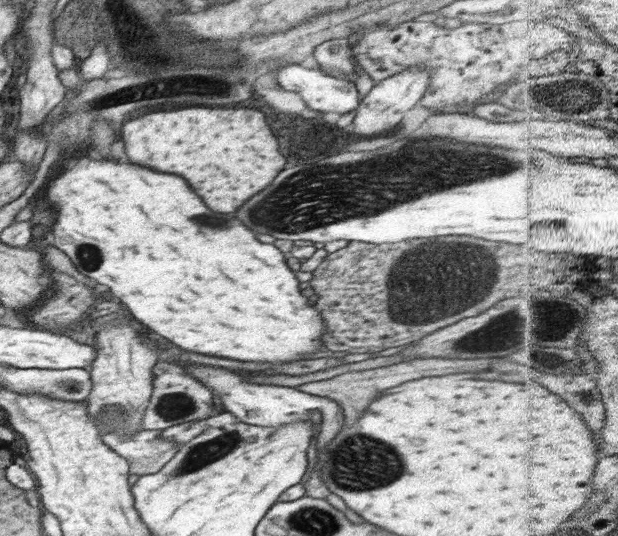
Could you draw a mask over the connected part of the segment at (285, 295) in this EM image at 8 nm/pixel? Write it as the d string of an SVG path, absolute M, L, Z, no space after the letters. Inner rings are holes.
M78 157L72 165L66 165L64 171L60 171L50 181L46 187L46 193L46 201L56 211L56 223L52 227L53 252L64 251L82 275L106 285L108 291L114 297L118 297L142 325L150 327L154 333L172 341L174 345L178 345L186 351L192 351L192 353L202 353L202 355L212 355L212 357L228 357L228 359L238 359L238 361L260 361L260 363L290 363L296 359L300 360L302 355L325 350L320 339L324 331L322 316L318 313L316 306L310 307L308 299L302 297L302 293L298 289L300 283L298 283L296 275L286 267L287 258L282 255L282 251L276 249L272 243L264 243L260 239L256 239L256 235L250 229L246 229L236 217L218 215L218 213L210 211L182 177L176 177L172 173L158 173L158 171L152 171L142 165L118 163L112 159L94 161L90 157Z

